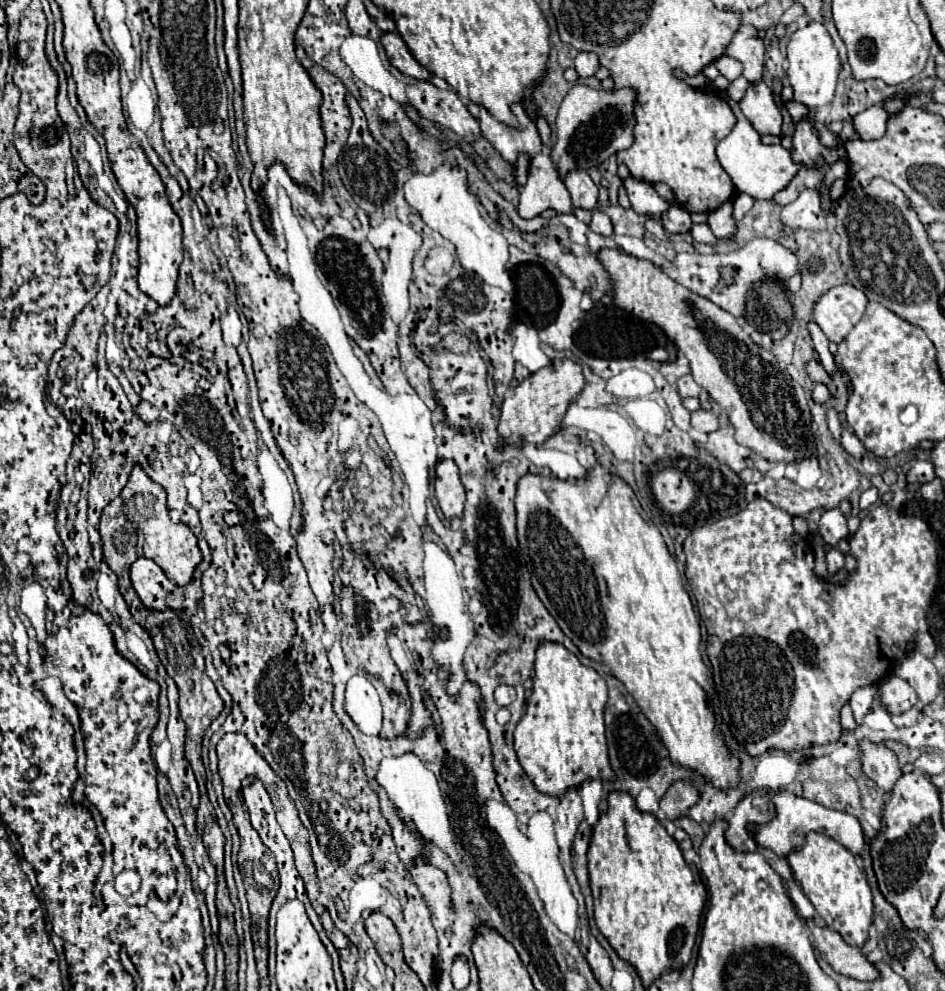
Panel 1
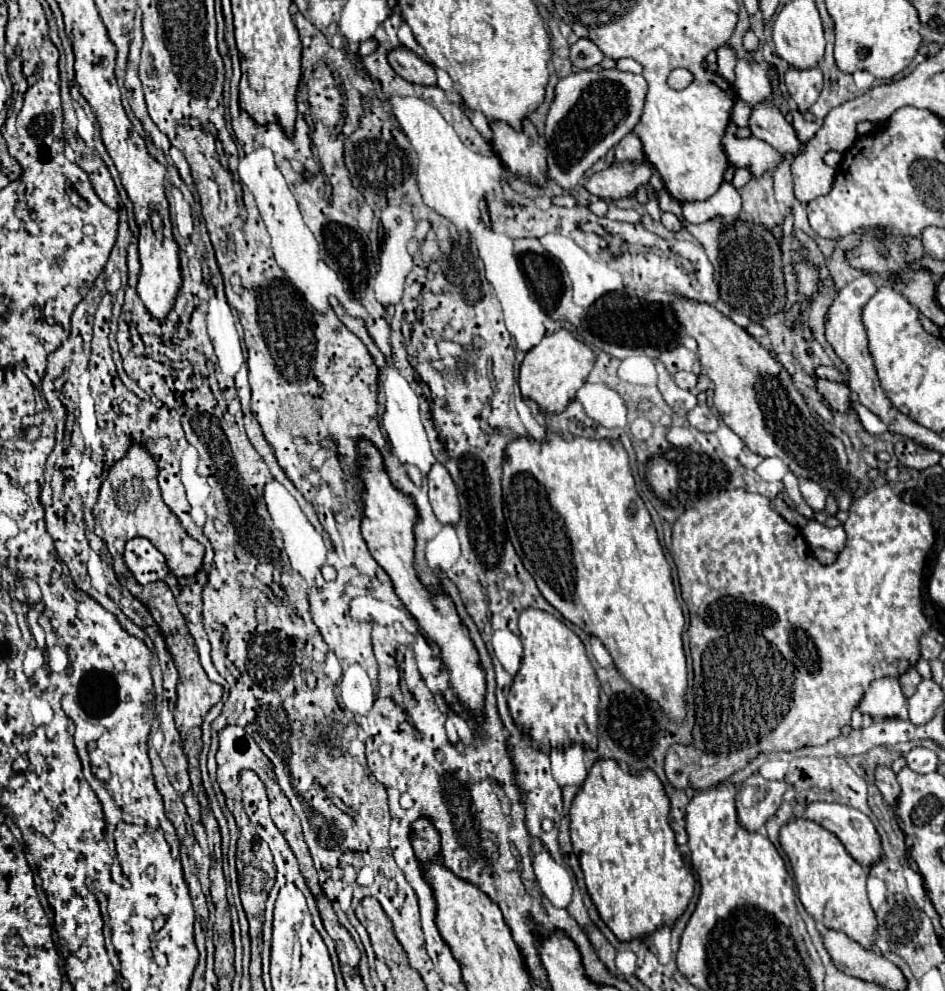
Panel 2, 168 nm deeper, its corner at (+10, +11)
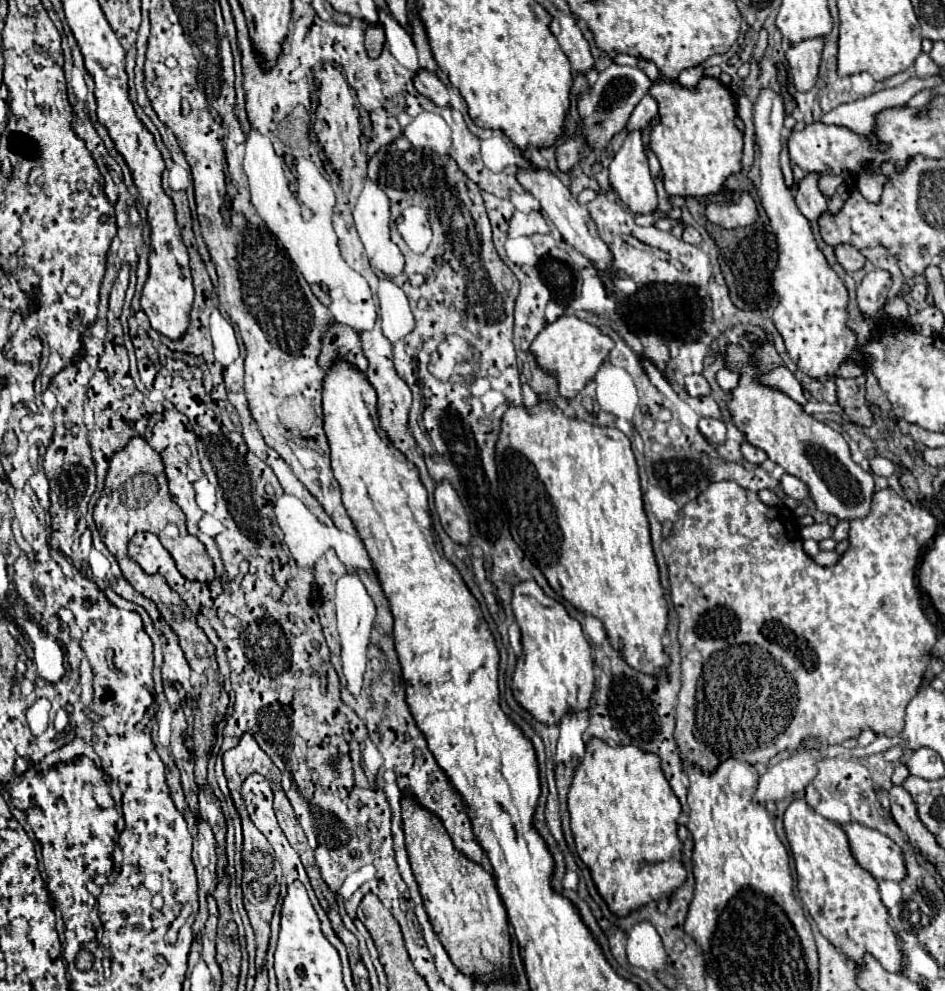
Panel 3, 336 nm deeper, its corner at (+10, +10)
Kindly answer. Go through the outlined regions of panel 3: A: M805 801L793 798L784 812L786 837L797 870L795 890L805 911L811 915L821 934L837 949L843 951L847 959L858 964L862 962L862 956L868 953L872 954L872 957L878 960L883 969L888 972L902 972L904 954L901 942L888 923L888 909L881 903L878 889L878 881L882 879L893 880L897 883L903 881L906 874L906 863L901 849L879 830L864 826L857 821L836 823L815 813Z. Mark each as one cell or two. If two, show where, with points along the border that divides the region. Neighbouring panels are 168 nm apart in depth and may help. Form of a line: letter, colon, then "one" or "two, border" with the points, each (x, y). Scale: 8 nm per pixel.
A: two, border (838, 823), (847, 838), (848, 848), (854, 859), (877, 881)

